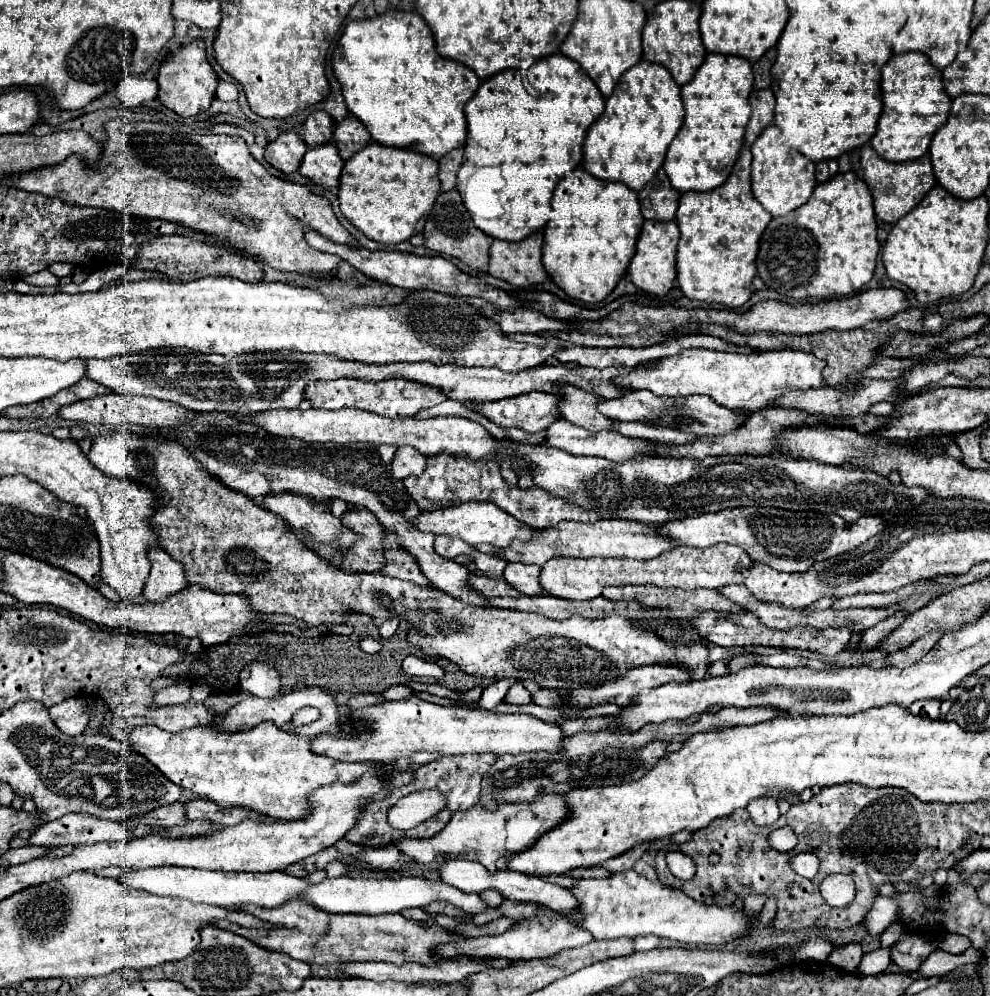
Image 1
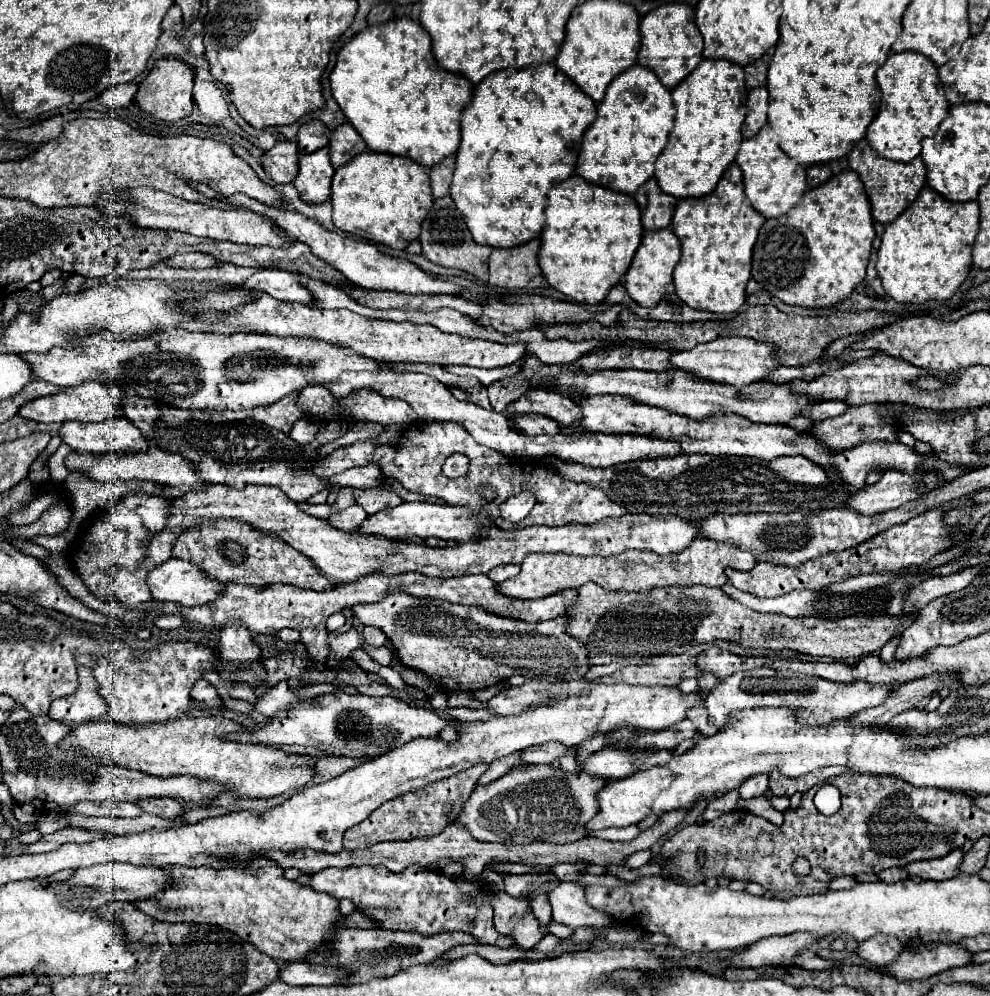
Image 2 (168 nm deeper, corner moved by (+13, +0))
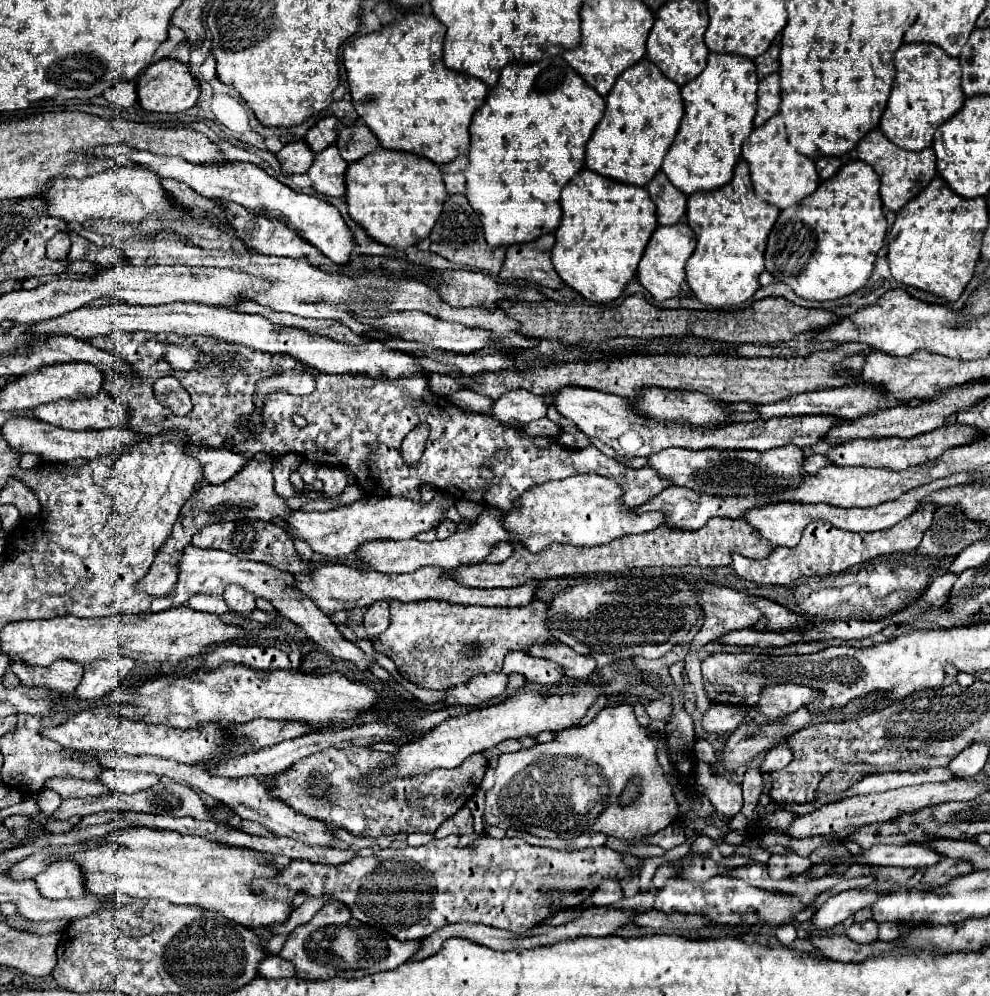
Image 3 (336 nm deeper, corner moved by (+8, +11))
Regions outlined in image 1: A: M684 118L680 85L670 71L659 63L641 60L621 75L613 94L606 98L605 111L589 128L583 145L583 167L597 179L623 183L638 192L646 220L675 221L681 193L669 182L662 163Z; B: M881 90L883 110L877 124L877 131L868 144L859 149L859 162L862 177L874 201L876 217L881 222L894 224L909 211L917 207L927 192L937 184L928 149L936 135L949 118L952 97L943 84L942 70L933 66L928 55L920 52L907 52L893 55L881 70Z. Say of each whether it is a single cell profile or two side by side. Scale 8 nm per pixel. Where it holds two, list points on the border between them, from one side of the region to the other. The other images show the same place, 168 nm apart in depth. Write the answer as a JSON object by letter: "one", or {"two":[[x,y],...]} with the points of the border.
{"A":{"two":[[661,168],[649,180],[638,192]]},"B":{"two":[[869,142],[872,148],[882,158],[887,160],[915,160],[923,154],[927,154]]}}

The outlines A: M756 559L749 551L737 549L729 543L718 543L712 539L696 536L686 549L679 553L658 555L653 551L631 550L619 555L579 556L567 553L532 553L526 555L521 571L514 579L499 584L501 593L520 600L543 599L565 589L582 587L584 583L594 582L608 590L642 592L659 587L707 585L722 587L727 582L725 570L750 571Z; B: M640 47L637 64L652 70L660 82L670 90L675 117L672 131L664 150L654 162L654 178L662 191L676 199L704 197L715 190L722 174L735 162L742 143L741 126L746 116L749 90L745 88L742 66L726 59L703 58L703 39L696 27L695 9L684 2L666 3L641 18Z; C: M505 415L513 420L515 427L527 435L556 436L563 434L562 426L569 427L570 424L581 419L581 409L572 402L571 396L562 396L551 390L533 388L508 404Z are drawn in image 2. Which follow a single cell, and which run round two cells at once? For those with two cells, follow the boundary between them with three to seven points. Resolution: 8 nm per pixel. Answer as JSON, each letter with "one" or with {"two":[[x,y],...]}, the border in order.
{"A":"one","B":{"two":[[702,57],[698,64],[670,90]]},"C":{"two":[[510,417],[518,414],[541,414],[555,420],[561,426]]}}

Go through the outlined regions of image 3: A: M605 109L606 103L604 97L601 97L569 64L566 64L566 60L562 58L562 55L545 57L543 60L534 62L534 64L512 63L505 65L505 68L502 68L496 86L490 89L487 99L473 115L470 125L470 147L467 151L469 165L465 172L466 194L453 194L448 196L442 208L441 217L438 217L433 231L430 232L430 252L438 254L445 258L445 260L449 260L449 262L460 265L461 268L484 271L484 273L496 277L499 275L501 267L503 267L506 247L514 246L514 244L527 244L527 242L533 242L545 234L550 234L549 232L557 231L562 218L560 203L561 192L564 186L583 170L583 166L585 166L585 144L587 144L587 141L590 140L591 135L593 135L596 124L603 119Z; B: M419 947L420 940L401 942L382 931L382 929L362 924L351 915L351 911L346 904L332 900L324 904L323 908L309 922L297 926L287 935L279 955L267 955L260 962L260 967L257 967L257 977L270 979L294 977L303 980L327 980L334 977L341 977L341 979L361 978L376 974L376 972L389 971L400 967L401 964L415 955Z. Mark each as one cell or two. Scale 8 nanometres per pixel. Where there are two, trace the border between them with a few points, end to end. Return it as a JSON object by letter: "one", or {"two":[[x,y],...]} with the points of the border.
{"A":{"two":[[464,194],[468,204],[478,215],[484,239],[493,247],[505,247]]},"B":{"two":[[277,955],[292,964],[295,970],[294,976]]}}

